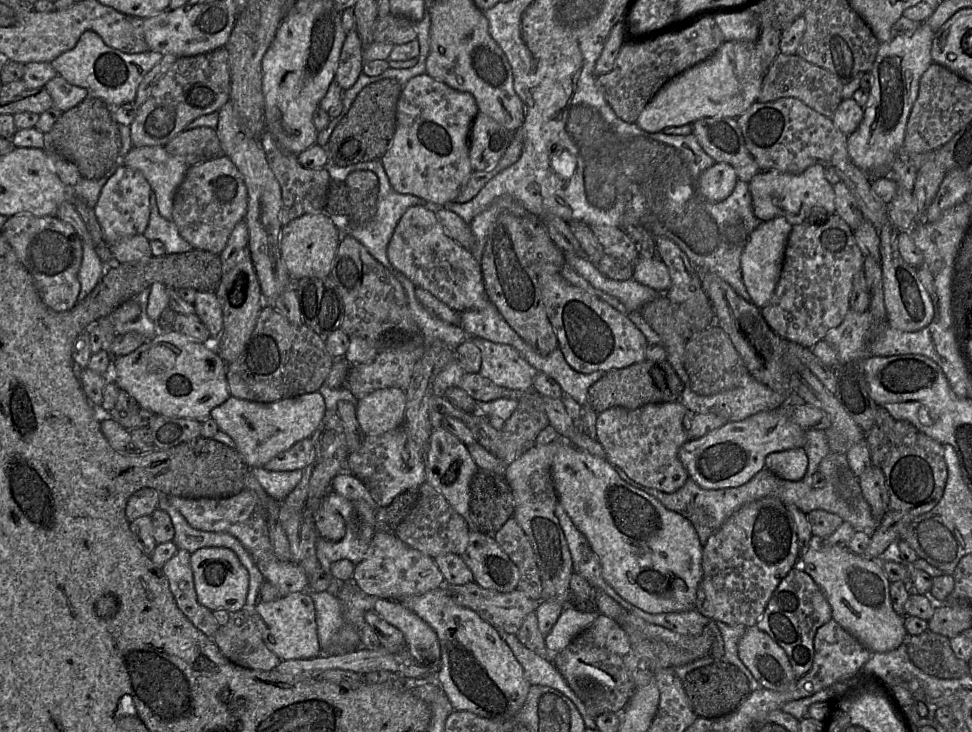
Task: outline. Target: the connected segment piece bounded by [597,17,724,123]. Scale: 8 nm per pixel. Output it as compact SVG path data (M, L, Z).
M706 17L678 34L666 34L639 46L623 44L613 69L598 76L598 88L620 119L636 123L644 107L669 80L709 58L723 42L714 17Z

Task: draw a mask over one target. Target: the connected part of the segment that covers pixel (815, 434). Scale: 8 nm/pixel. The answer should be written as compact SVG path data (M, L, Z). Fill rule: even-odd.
M822 430L805 431L805 444L803 450L808 457L808 466L806 474L801 480L786 480L778 477L767 468L764 468L756 473L745 484L738 487L723 489L705 489L689 478L676 492L664 493L635 482L629 478L620 467L613 467L622 480L653 496L665 508L681 514L688 520L692 509L702 508L707 514L707 524L693 525L701 546L704 546L710 535L718 530L726 519L738 511L742 506L766 496L778 497L784 504L794 504L805 514L816 509L822 509L837 514L843 519L843 521L849 522L856 531L863 531L871 536L878 528L880 520L876 520L873 517L871 509L862 495L859 478L855 476L849 467L847 455L830 453L826 436ZM816 471L821 472L825 479L825 485L820 489L814 489L811 487L811 476Z

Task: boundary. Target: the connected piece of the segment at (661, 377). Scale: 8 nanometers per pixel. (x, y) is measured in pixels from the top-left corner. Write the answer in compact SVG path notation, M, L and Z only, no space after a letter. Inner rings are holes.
M645 360L625 368L613 369L604 373L602 378L596 381L588 391L587 404L584 408L590 408L598 414L612 407L636 409L648 404L680 402L684 384L668 361Z

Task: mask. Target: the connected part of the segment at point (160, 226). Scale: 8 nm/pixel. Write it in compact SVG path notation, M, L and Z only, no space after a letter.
M150 189L150 217L143 235L149 240L157 239L165 245L167 254L184 253L193 247L183 239L173 221L167 220L159 213L155 193Z

